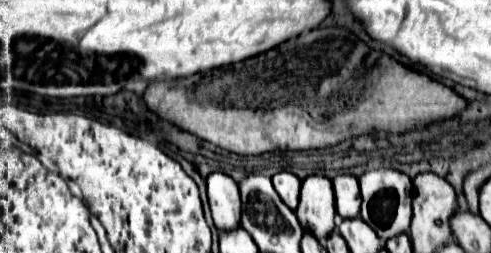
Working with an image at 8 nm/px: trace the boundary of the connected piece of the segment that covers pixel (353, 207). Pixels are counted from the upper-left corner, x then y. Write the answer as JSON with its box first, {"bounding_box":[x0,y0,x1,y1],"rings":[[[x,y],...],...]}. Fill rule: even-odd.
{"bounding_box":[333,176,361,220],"rings":[[[337,176],[333,180],[333,188],[335,188],[337,214],[343,220],[351,220],[353,216],[359,216],[361,194],[359,194],[357,178],[355,176]]]}

